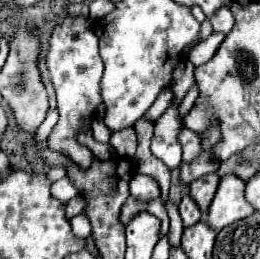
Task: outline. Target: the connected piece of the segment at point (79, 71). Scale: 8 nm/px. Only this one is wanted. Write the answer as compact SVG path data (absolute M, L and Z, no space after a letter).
M67 16L61 20L47 46L47 70L51 76L51 84L57 94L57 110L59 122L51 130L47 138L47 148L57 150L63 156L69 156L79 168L89 168L93 162L93 152L77 142L77 134L87 130L87 122L93 120L97 106L101 100L101 74L103 62L99 58L99 40L93 32L93 20L83 16Z

